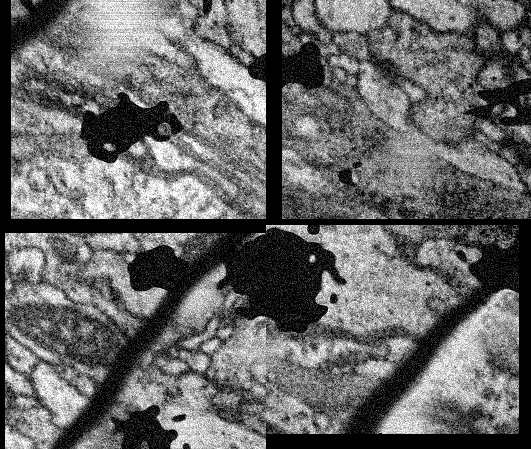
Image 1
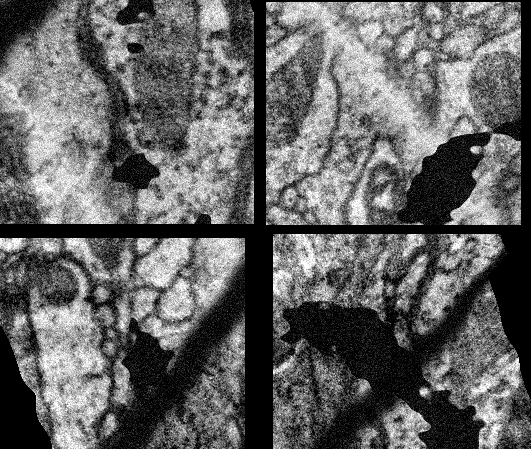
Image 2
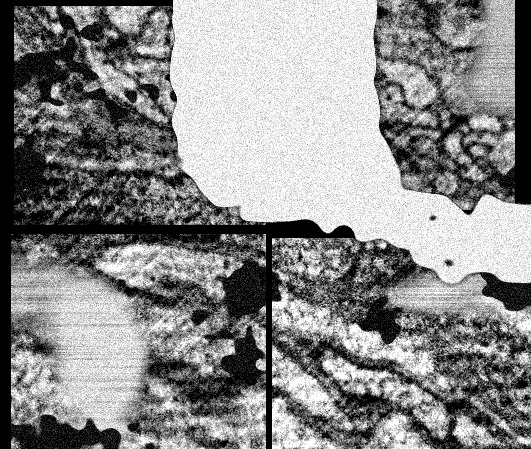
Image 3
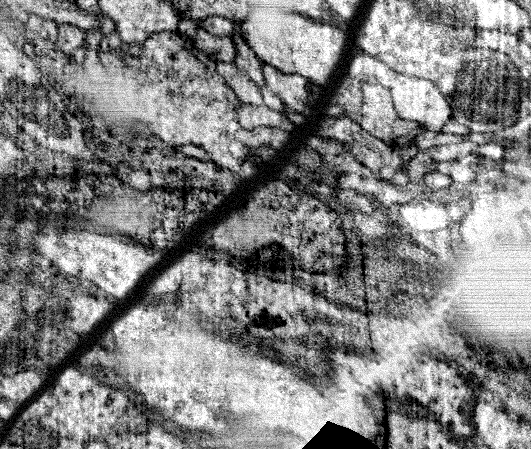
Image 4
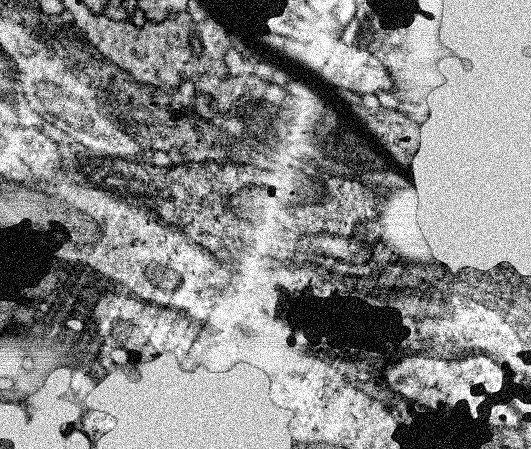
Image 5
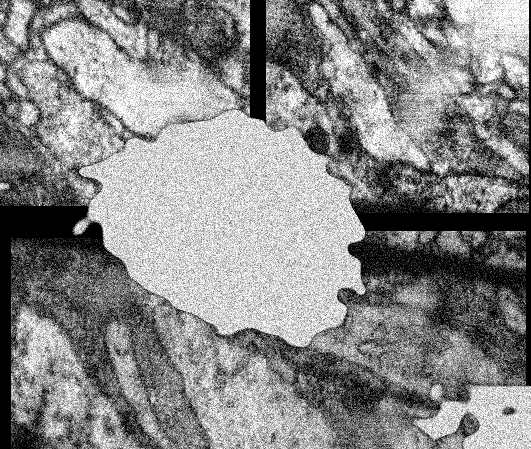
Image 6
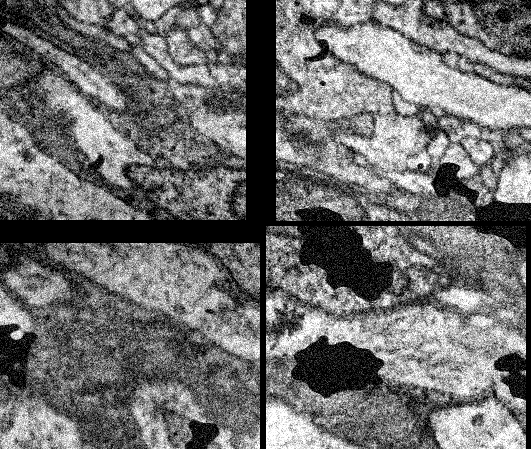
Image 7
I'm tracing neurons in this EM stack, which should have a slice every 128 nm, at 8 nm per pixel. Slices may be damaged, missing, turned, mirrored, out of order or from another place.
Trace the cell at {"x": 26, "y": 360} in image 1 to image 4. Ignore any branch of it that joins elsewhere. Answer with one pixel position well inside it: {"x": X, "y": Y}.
{"x": 246, "y": 90}

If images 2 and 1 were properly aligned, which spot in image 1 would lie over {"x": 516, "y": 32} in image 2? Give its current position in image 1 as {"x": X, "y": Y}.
{"x": 195, "y": 19}

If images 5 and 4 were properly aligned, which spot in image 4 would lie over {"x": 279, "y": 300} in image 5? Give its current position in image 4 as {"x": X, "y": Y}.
{"x": 247, "y": 315}

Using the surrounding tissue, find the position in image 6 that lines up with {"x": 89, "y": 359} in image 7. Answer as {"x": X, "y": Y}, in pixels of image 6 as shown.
{"x": 93, "y": 286}

